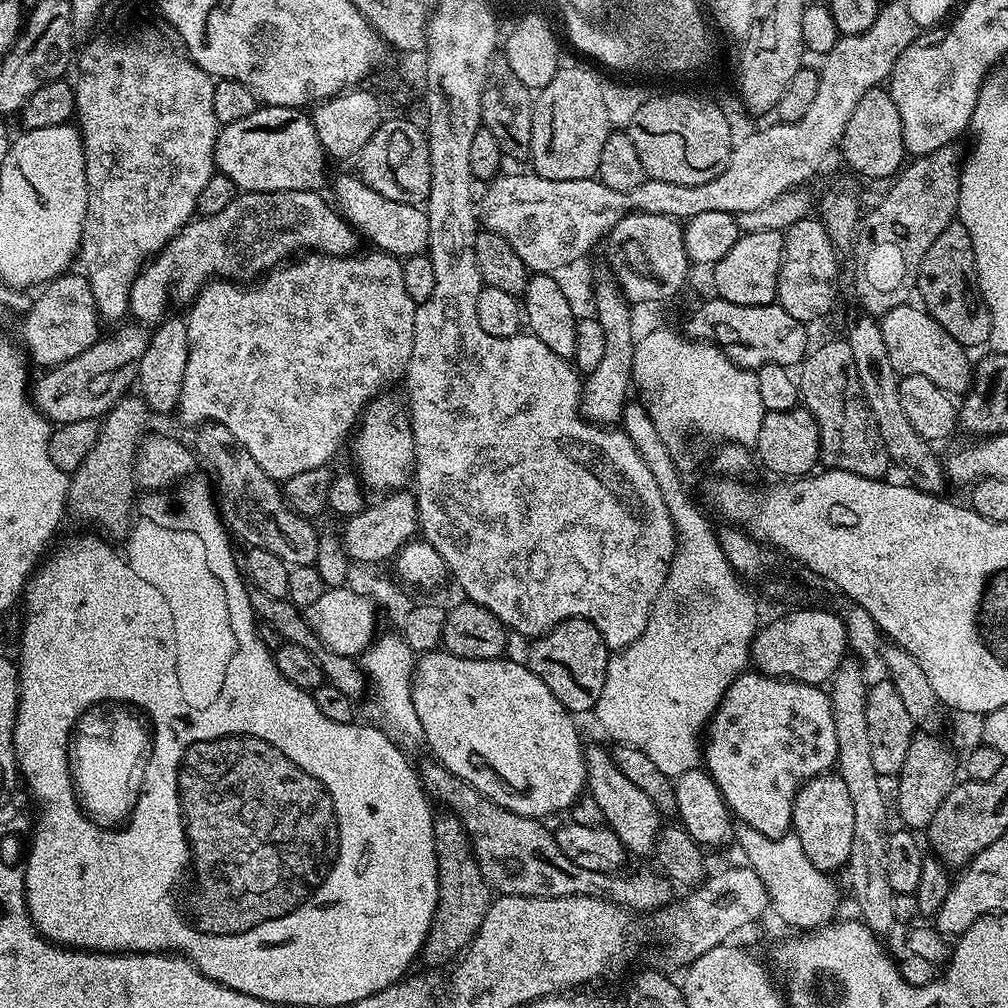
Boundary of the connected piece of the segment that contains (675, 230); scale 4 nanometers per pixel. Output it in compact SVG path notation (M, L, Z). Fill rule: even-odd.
M631 211L612 228L614 279L633 305L668 300L688 280L690 261L681 221L674 216Z

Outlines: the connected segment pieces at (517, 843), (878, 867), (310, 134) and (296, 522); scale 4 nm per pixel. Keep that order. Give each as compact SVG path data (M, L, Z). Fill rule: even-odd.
M428 758L424 765L419 765L420 783L424 785L425 792L437 805L443 806L447 811L453 812L466 830L466 834L472 843L472 851L476 854L476 861L482 870L482 878L501 896L542 896L551 898L554 896L597 896L603 900L614 902L618 906L627 908L633 913L649 912L667 908L673 903L672 891L674 885L667 876L659 871L632 872L627 876L627 871L599 872L598 870L582 870L582 866L574 866L562 850L558 850L553 829L547 828L547 823L541 822L534 816L514 814L502 806L493 804L487 800L474 786L467 784L462 778L450 774L442 765L437 764L435 759Z
M845 658L830 681L834 726L838 730L836 768L842 782L846 782L846 790L850 790L850 802L854 802L854 838L850 838L846 873L852 900L860 911L859 919L871 932L885 934L897 927L893 909L894 894L886 878L886 833L890 828L890 808L884 805L884 792L880 789L882 780L874 770L870 730L866 726L869 685L864 684L864 672L859 663L859 659Z
M257 106L254 114L223 125L216 139L216 172L230 178L240 192L320 190L329 183L328 164L311 115L299 108Z
M208 421L199 425L196 429L193 449L197 457L212 468L216 476L216 494L218 497L218 507L221 519L225 523L231 535L236 535L245 543L247 547L267 550L270 554L277 554L278 558L288 564L290 568L302 565L313 565L317 560L318 544L320 540L319 529L316 530L315 524L311 519L300 516L289 507L284 500L284 493L279 481L270 478L268 474L255 462L249 452L243 448L234 438L230 430L220 423Z

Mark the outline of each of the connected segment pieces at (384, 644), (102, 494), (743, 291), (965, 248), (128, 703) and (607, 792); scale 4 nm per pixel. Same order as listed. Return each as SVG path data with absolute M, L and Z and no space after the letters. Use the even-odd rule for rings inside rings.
M392 632L377 635L362 653L362 667L365 677L370 681L370 696L376 699L376 708L393 733L401 732L408 740L423 741L424 731L422 722L418 722L418 714L414 711L414 698L412 697L412 669L414 667L414 654L410 646L404 641L403 635Z
M132 394L122 397L103 417L98 442L94 444L93 450L83 459L82 466L78 466L78 470L71 473L68 482L67 511L74 519L101 528L96 530L105 537L123 537L133 523L132 508L134 512L134 501L137 499L136 492L138 493L136 451L147 431L145 428L148 419L148 406L141 397Z
M758 230L757 232L744 232L734 246L711 269L712 284L716 287L715 295L726 302L734 302L738 306L762 306L770 304L776 300L778 290L778 274L780 273L780 263L784 257L784 232L774 230Z
M954 222L934 238L930 250L926 250L926 258L922 258L922 266L916 283L919 303L954 338L973 350L979 344L988 344L992 319L984 298L980 295L980 285L976 283L976 263L974 262L974 242L970 242L970 234L966 226Z
M108 696L108 700L92 700L92 704L84 704L84 710L80 719L76 721L76 727L72 733L72 739L68 745L68 761L70 762L70 782L76 786L76 812L92 824L92 828L97 828L100 832L112 832L112 836L120 836L120 832L129 832L132 824L136 824L136 812L140 812L140 800L144 800L148 789L148 768L152 768L152 760L156 757L156 716L149 708L144 708L144 704L136 704L136 700L115 700L113 696Z
M588 744L584 750L584 761L588 771L588 782L586 785L587 795L598 802L598 806L604 815L604 824L612 829L612 832L620 839L625 853L636 856L651 857L656 851L656 839L662 831L662 813L656 809L654 802L634 786L634 782L620 773L618 766L614 766L612 753L600 744Z

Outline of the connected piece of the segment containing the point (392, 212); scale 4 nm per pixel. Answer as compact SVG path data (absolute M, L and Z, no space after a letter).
M359 175L340 176L331 185L336 195L334 207L361 237L369 240L381 252L390 252L393 256L407 258L422 256L428 251L428 214L423 207L406 202L390 202L382 198L378 190L370 190Z

